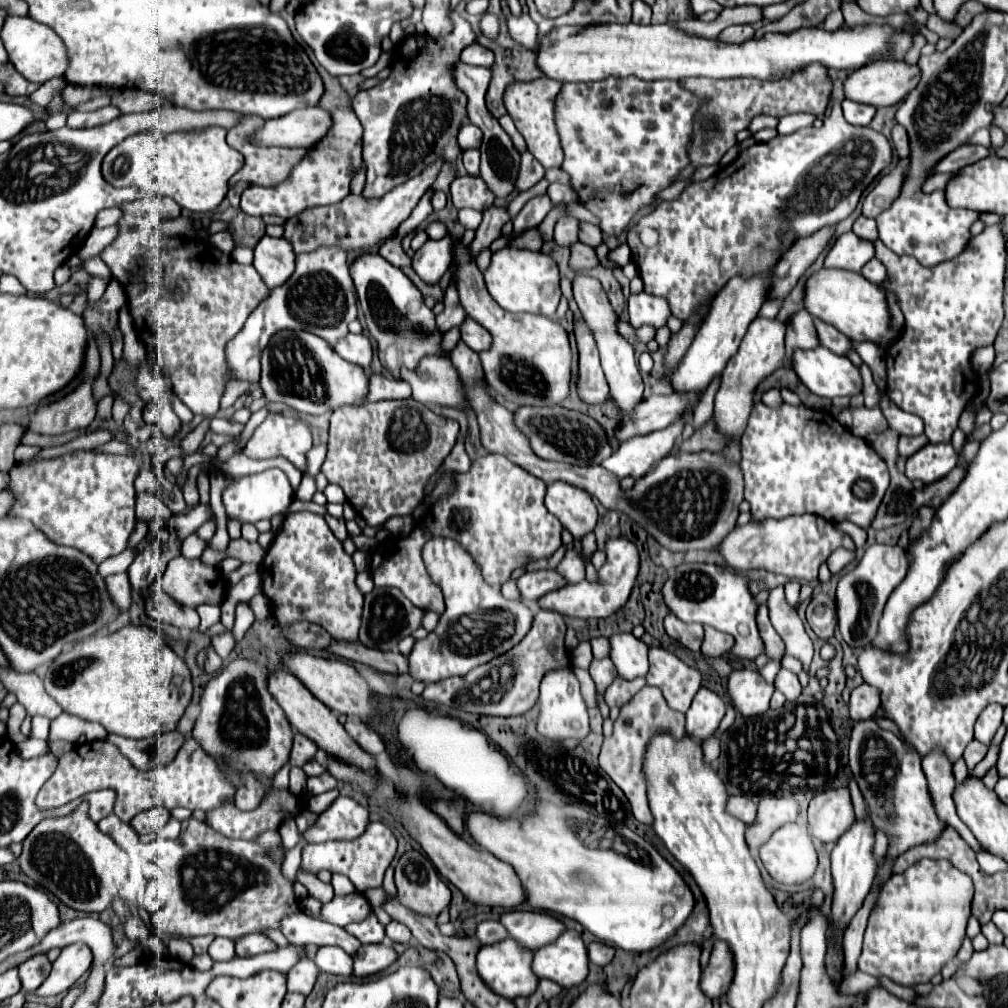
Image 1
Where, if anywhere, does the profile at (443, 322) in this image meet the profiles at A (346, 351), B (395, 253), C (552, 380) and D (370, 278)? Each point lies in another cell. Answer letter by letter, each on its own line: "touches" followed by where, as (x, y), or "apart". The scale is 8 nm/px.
A: apart
B: apart
C: touches (459, 299)
D: touches (436, 327)

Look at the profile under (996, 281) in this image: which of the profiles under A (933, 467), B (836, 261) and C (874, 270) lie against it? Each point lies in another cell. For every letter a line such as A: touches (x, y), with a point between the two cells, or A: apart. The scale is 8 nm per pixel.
A: touches (939, 442)
B: touches (874, 249)
C: touches (884, 265)

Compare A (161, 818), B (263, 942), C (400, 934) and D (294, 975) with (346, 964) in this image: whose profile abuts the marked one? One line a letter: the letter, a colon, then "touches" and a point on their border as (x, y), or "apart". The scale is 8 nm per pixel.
A: apart
B: apart
C: apart
D: touches (316, 965)

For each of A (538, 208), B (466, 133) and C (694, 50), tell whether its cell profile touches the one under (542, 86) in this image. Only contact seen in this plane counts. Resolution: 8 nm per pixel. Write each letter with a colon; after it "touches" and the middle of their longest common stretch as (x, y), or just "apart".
A: apart
B: apart
C: touches (553, 79)

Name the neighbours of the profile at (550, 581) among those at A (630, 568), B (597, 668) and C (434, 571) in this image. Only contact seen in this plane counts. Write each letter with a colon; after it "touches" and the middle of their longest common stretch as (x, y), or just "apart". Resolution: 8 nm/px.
A: touches (550, 591)
B: apart
C: touches (525, 602)

